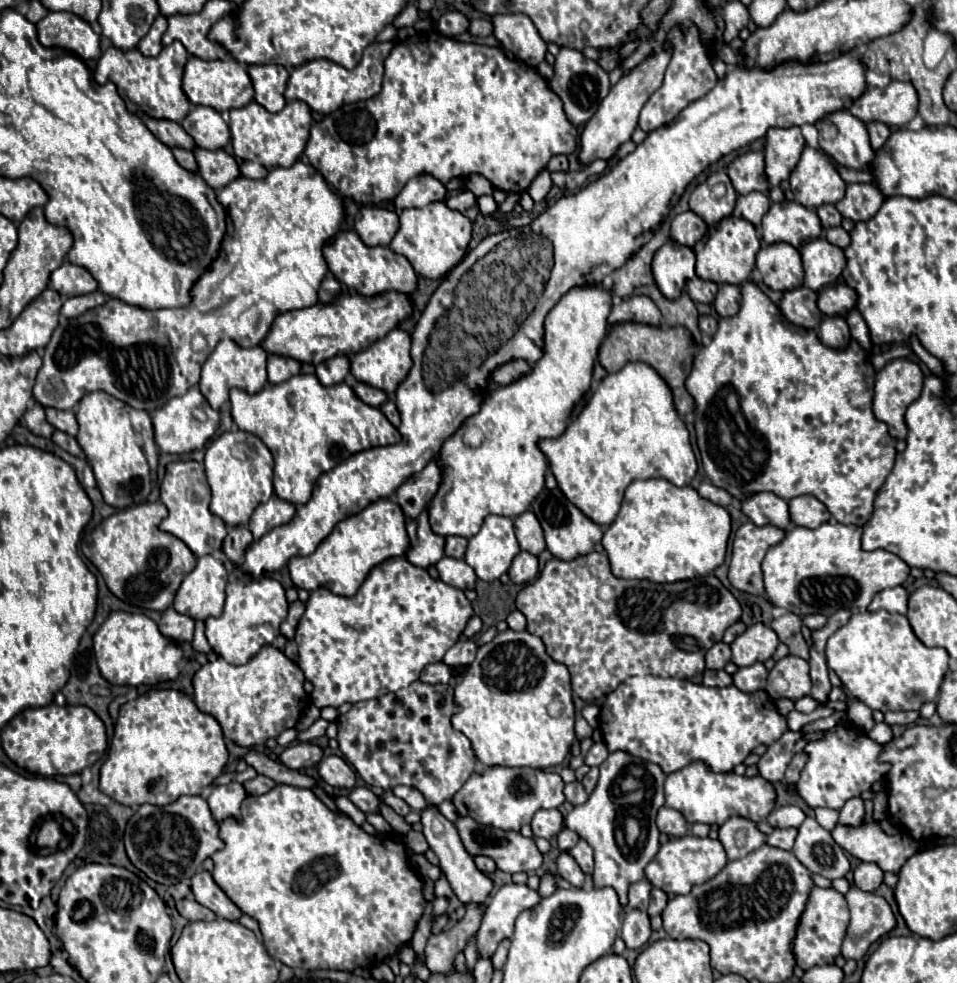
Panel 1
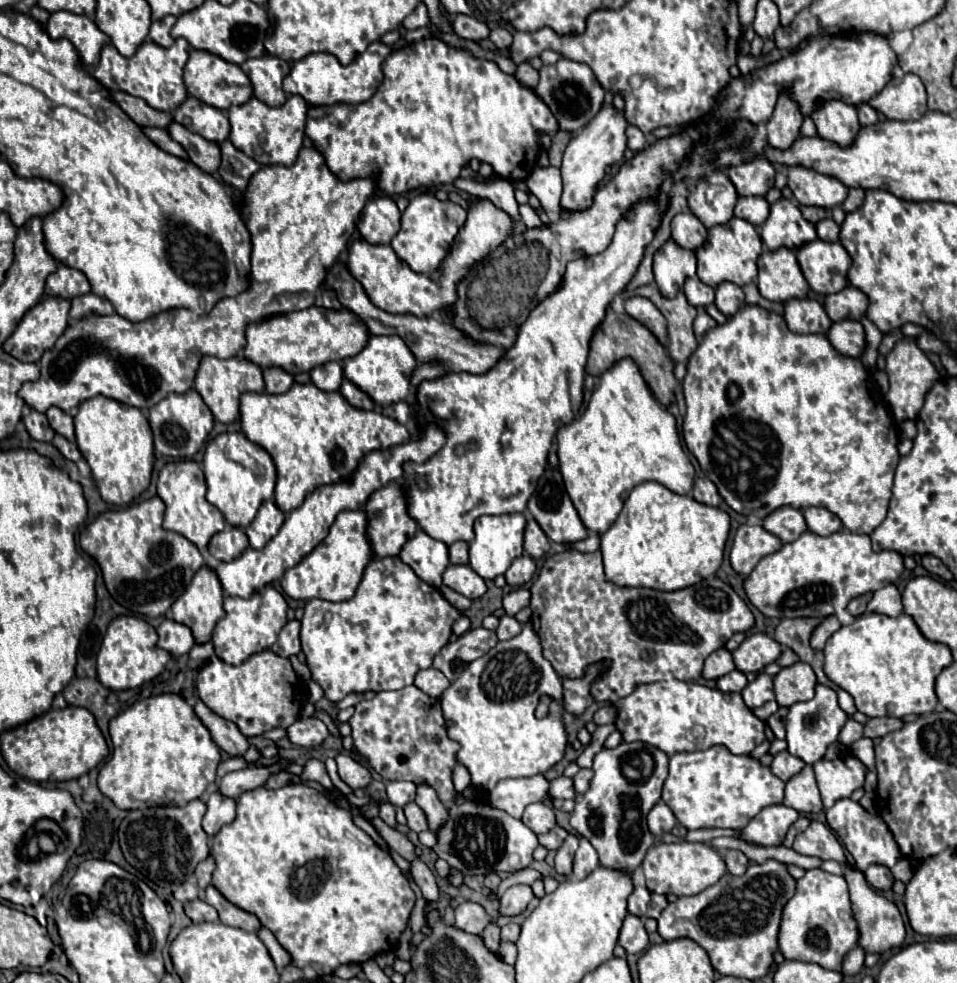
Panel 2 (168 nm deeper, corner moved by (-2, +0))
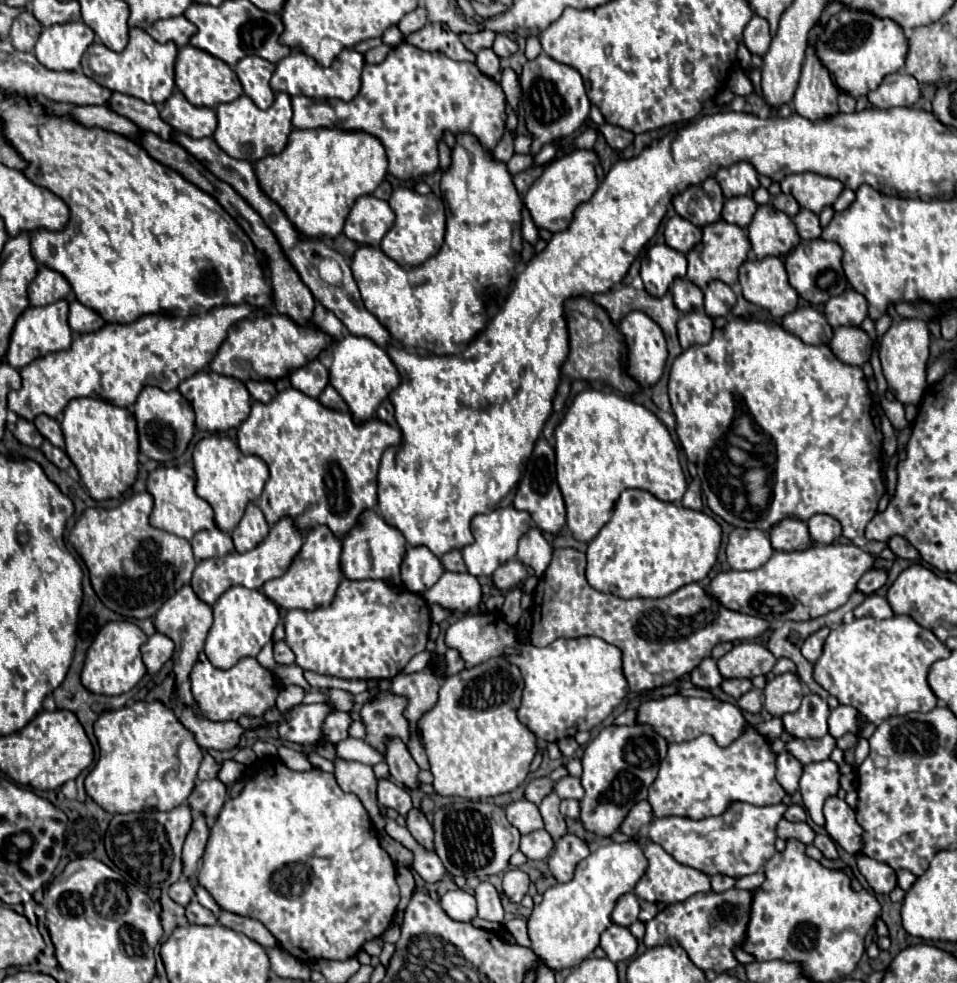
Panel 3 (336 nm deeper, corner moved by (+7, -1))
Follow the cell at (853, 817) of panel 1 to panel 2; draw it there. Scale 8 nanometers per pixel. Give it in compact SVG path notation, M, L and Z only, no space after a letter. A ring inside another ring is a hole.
M841 798L835 802L833 808L827 810L827 824L831 826L831 830L837 834L837 838L843 842L843 846L853 856L853 864L851 864L853 870L865 872L871 864L883 864L883 866L891 868L899 860L903 860L901 850L899 850L897 842L893 840L893 834L889 832L885 820L877 814L869 814L859 802L851 800L851 798Z

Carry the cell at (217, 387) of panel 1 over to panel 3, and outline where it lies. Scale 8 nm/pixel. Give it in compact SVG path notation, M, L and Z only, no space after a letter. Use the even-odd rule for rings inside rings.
M198 371L196 375L184 379L178 385L178 391L184 399L190 401L194 413L196 413L196 427L200 431L228 431L234 427L240 427L240 423L248 417L250 411L250 395L238 379L224 379L224 375L212 375L212 371Z

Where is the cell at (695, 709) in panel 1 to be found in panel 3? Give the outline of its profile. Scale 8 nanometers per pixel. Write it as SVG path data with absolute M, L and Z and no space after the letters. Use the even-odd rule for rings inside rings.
M680 695L642 703L638 707L638 719L636 721L656 727L656 731L660 731L660 735L664 735L664 739L668 739L668 743L682 743L688 739L696 739L702 733L708 733L716 739L716 743L720 747L726 747L728 743L732 743L732 739L736 739L736 735L740 735L740 731L744 729L744 723L746 723L742 711L728 701L702 699L702 697L684 699Z

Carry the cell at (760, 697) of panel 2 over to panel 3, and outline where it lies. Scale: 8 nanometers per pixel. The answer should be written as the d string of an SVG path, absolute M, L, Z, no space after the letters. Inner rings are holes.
M752 689L752 691L748 691L746 695L742 695L742 697L738 699L738 707L740 707L742 711L760 713L760 709L762 709L762 701L764 701L764 693L762 693L762 689Z

